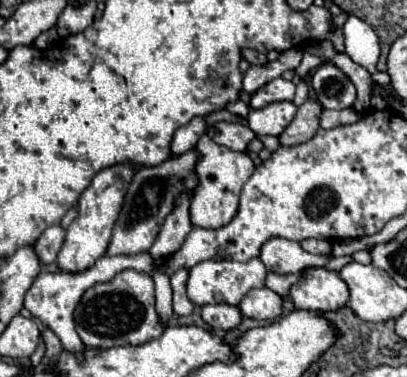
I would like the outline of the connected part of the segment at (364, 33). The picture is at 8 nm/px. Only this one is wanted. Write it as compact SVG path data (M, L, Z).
M350 16L342 30L346 38L346 54L354 62L366 66L376 82L390 82L390 76L386 72L376 70L376 62L380 56L380 44L378 44L378 36L374 34L374 30L356 16Z

